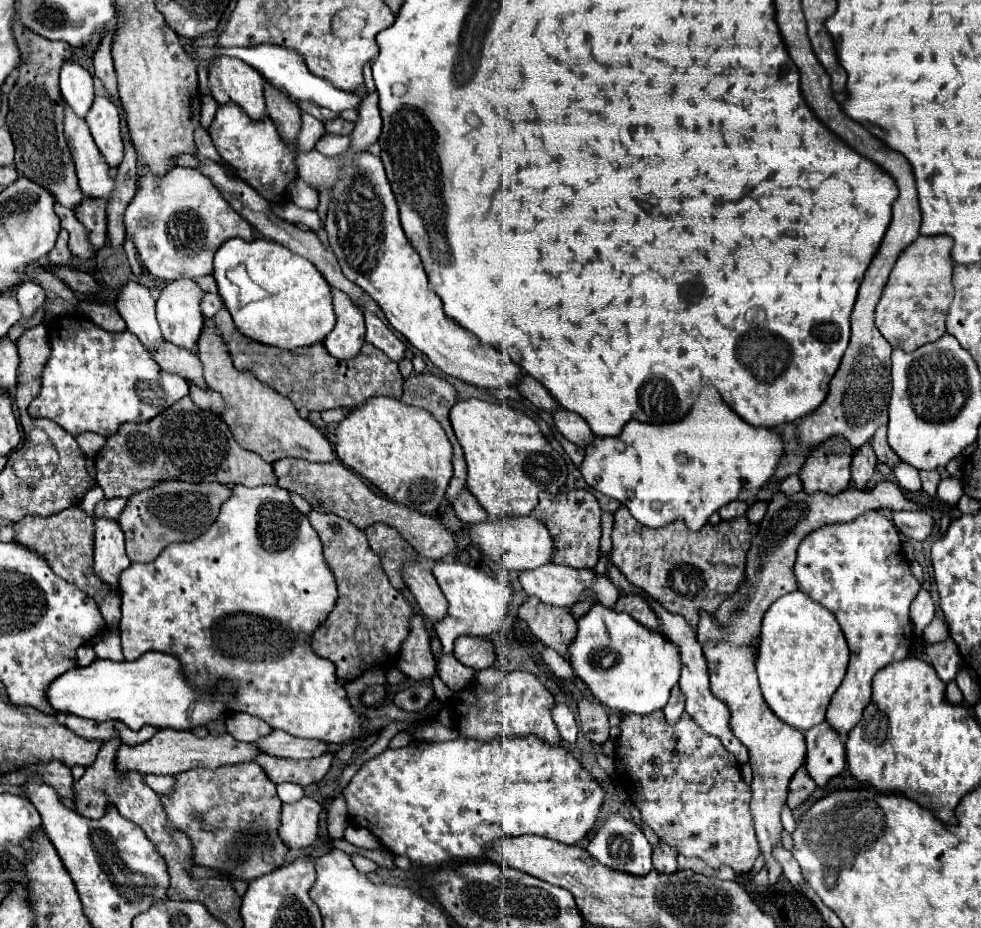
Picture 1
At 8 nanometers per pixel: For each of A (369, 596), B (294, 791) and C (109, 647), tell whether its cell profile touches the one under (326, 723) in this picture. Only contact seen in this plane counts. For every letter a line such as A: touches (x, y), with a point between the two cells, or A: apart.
A: touches (334, 603)
B: apart
C: touches (120, 643)

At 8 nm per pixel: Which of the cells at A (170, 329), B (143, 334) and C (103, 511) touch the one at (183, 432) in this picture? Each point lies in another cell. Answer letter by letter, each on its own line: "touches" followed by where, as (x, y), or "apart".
A: apart
B: apart
C: touches (115, 497)

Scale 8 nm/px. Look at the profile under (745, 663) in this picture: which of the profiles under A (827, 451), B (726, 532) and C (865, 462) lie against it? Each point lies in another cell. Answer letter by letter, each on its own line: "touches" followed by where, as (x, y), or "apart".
A: touches (826, 491)
B: touches (737, 590)
C: touches (858, 486)

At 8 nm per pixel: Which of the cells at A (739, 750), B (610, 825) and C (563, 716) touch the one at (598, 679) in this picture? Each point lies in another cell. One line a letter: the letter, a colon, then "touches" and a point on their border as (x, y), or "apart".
A: touches (677, 651)
B: apart
C: apart

